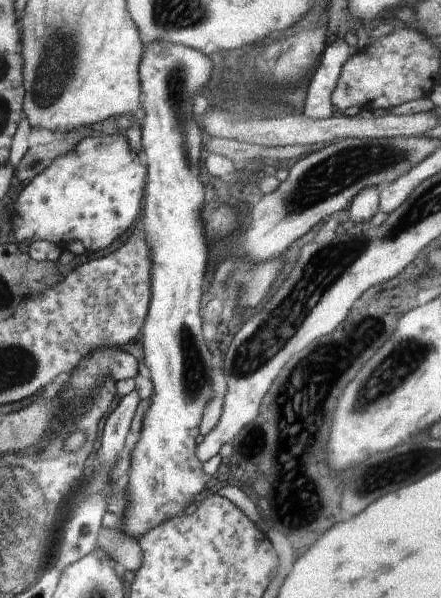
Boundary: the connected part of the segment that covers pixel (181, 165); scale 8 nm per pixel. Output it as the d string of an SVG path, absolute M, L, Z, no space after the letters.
M151 42L149 46L144 46L143 56L141 56L141 62L139 62L139 84L141 87L141 93L144 95L144 101L142 103L143 113L145 113L143 119L140 120L141 127L141 155L146 165L146 185L144 190L143 208L139 222L143 222L143 230L145 230L145 238L147 238L147 246L151 250L151 302L149 310L142 328L143 338L143 358L146 362L146 366L151 374L151 382L153 384L153 393L151 395L151 405L145 413L144 420L141 427L141 433L135 448L131 450L131 468L129 468L129 482L122 490L127 498L127 510L123 510L123 516L121 516L122 524L117 530L123 532L125 536L131 536L135 540L143 538L145 532L149 532L155 526L164 523L166 520L179 516L193 501L196 501L201 495L204 495L205 486L211 476L203 471L203 462L200 461L195 454L197 448L197 435L200 434L200 422L207 408L207 404L211 402L214 397L213 386L213 371L211 365L211 352L206 346L203 339L202 324L203 318L201 315L203 299L205 293L203 292L203 280L205 280L205 268L207 268L207 240L205 240L205 228L203 228L203 220L201 220L201 208L205 204L205 190L204 185L199 182L199 172L203 167L201 161L201 149L203 141L203 130L199 127L198 114L193 108L193 102L191 98L203 90L209 82L209 74L211 74L211 59L209 55L205 55L191 46L181 46L179 44L171 44L171 42Z

